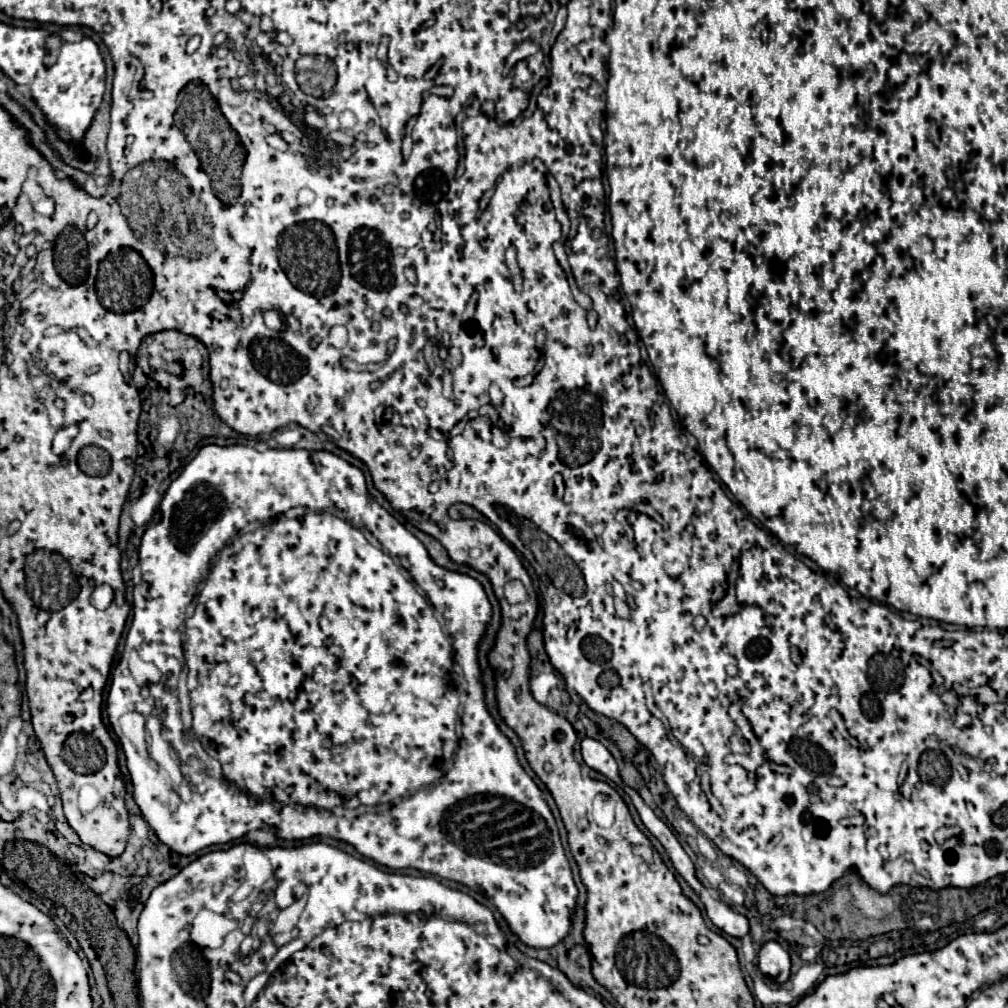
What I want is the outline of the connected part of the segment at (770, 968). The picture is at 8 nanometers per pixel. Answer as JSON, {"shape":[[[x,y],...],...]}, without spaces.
{"shape":[[[775,940],[765,942],[763,948],[759,950],[757,958],[759,958],[759,970],[765,976],[773,978],[779,984],[789,980],[789,974],[791,974],[789,952],[779,942],[775,942]]]}

